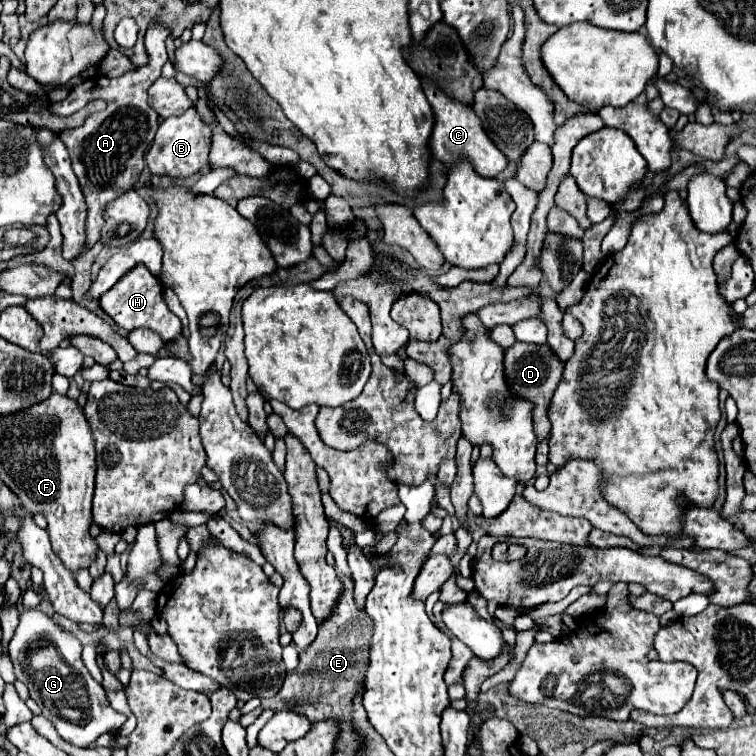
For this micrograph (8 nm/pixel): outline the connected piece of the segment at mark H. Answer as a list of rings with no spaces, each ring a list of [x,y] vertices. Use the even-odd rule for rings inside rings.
[[[138,265],[136,269],[128,271],[110,291],[106,291],[100,297],[100,305],[124,331],[146,327],[146,329],[156,331],[162,337],[162,341],[172,341],[174,337],[182,333],[180,319],[164,303],[160,281],[152,273],[148,273],[144,265]]]

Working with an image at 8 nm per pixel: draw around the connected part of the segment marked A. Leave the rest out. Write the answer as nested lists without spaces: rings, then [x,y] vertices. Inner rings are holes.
[[[152,21],[146,29],[146,49],[150,63],[144,67],[138,67],[134,73],[126,73],[116,79],[108,79],[104,75],[90,77],[76,85],[70,95],[54,103],[50,109],[56,115],[72,115],[92,99],[104,97],[108,107],[100,113],[92,113],[84,125],[76,129],[68,129],[60,133],[60,139],[66,143],[68,153],[72,155],[72,167],[82,183],[82,191],[88,203],[88,219],[86,219],[86,235],[88,245],[84,247],[84,253],[100,239],[100,229],[104,225],[104,211],[110,201],[120,197],[126,189],[120,185],[136,185],[138,177],[142,173],[142,153],[152,143],[156,129],[158,129],[158,113],[148,105],[148,91],[150,85],[162,75],[162,65],[168,61],[166,55],[166,37],[170,35],[170,27]]]

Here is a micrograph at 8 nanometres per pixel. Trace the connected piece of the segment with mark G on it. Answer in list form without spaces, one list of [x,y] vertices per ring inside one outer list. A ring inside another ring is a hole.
[[[26,609],[20,613],[20,623],[6,649],[16,679],[30,689],[30,697],[42,707],[42,715],[56,727],[64,741],[76,747],[88,747],[98,739],[98,735],[121,727],[126,721],[126,715],[116,713],[110,707],[104,687],[94,681],[86,669],[80,641],[40,609]],[[44,645],[52,645],[56,655],[46,655],[46,661],[38,661],[36,653]]]

